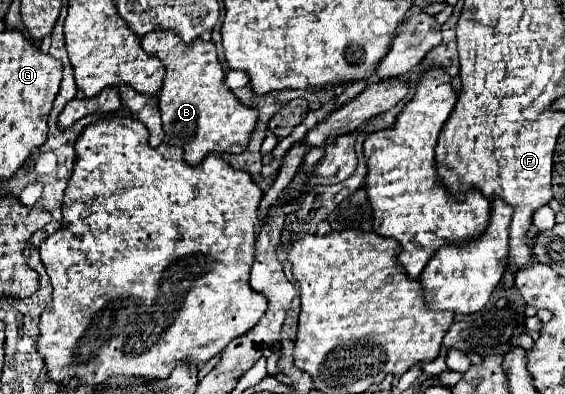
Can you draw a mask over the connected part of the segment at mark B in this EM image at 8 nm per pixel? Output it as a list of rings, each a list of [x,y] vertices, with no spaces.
[[[156,28],[142,38],[142,48],[148,54],[160,58],[166,66],[166,78],[164,78],[164,86],[162,86],[158,98],[160,98],[160,112],[162,112],[162,122],[164,122],[164,132],[168,136],[168,144],[180,146],[184,150],[184,160],[190,166],[200,164],[210,152],[216,152],[216,154],[244,152],[250,142],[250,134],[256,126],[258,112],[250,106],[240,104],[240,100],[234,96],[234,92],[230,88],[226,88],[224,68],[218,60],[214,42],[200,38],[200,40],[194,40],[192,44],[184,44],[180,40],[180,36],[176,36],[176,32],[166,30],[166,28]]]

